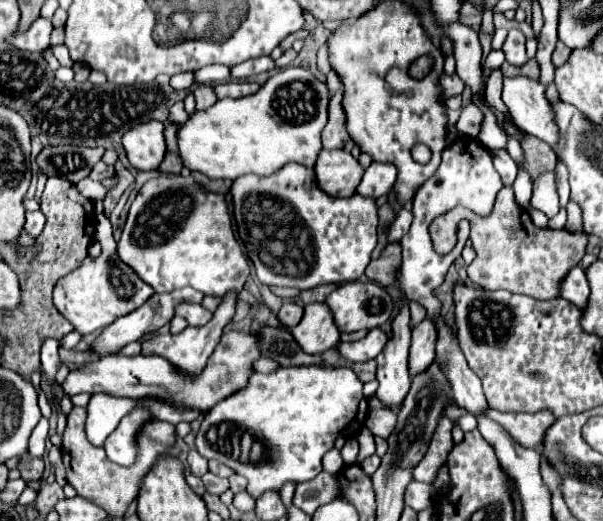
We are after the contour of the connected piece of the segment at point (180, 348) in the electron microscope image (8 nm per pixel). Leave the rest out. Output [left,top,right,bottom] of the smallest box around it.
[143,292,237,374]

